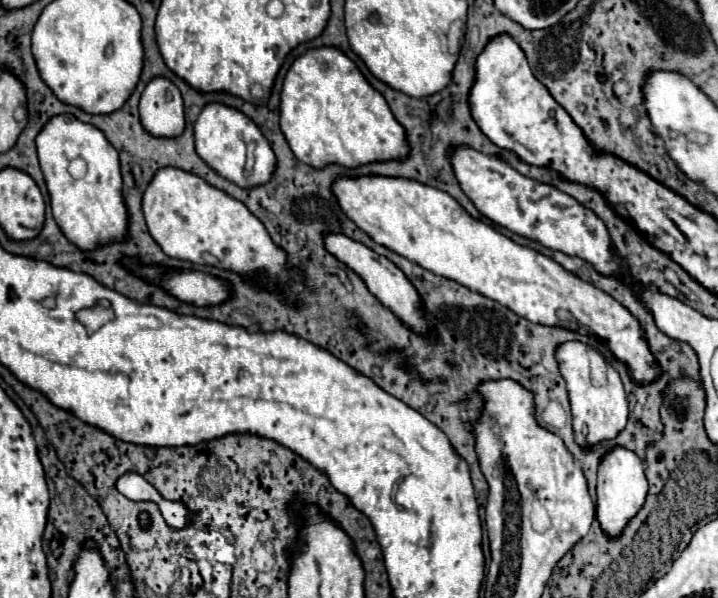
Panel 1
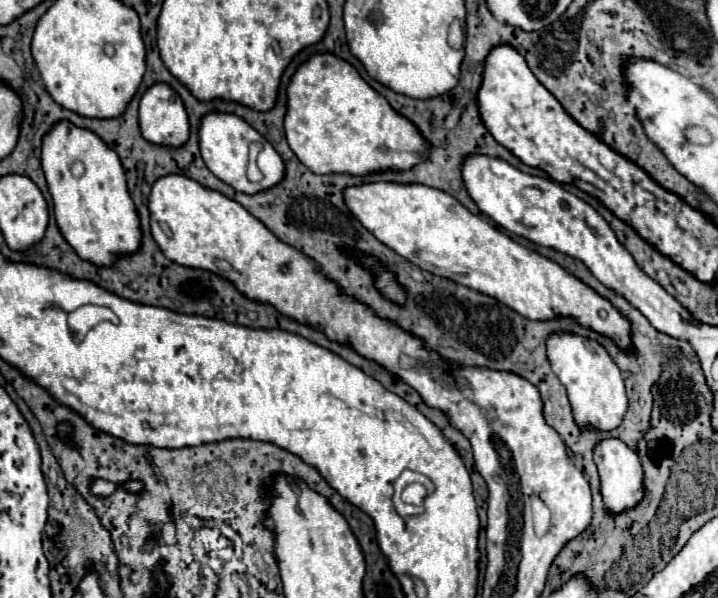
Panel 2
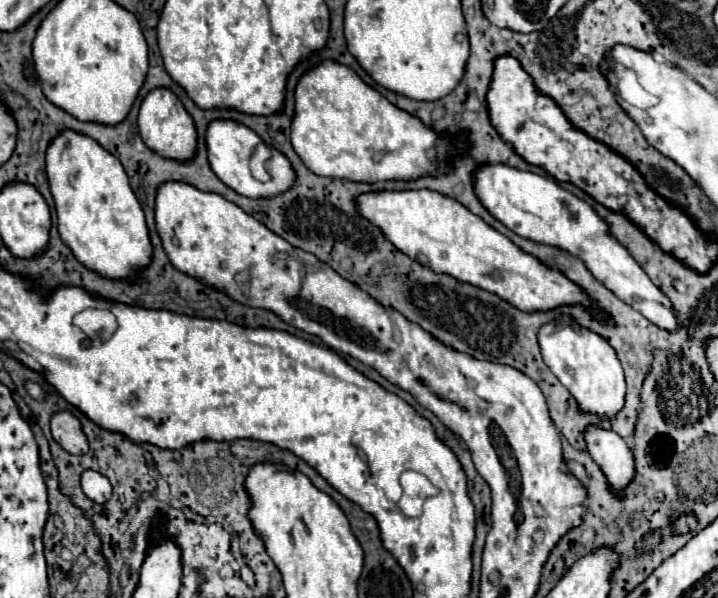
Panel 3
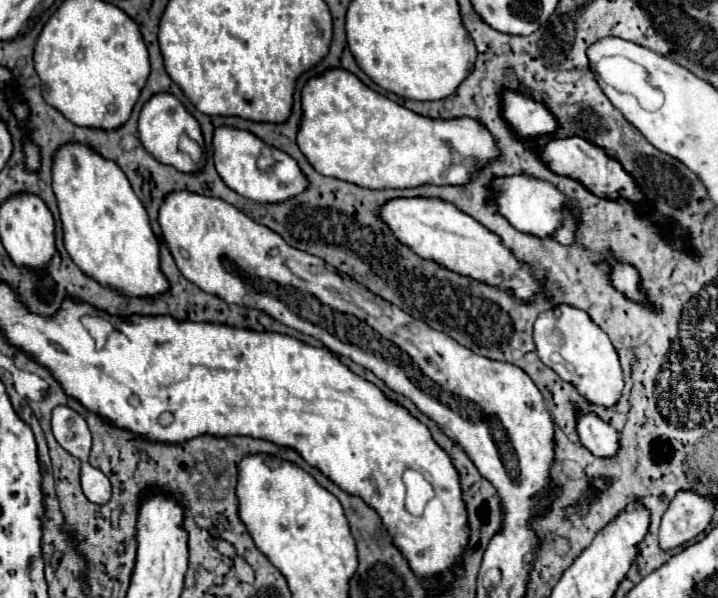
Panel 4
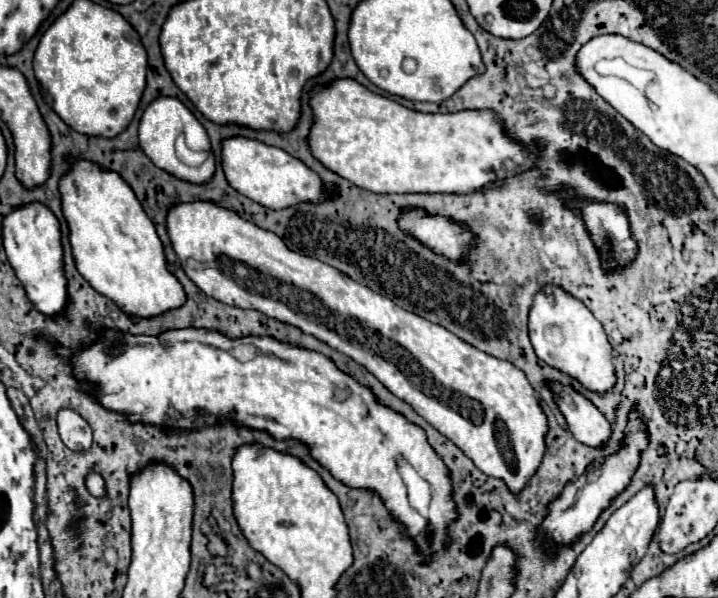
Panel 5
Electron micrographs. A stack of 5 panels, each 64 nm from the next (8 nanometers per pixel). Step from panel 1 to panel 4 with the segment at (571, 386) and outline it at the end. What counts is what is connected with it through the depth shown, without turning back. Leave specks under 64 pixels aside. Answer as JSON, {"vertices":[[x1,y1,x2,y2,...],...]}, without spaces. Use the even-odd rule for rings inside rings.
{"vertices":[[558,304,538,314,534,320,534,344,538,358,562,380,572,382,590,402,614,406,622,390,622,370,618,354,606,332,590,316,570,304]]}

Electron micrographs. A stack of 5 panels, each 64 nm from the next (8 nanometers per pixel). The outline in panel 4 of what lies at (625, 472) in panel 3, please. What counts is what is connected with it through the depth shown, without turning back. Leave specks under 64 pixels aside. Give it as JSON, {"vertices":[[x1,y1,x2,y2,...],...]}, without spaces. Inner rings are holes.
{"vertices":[[574,412,576,434,580,444,586,446,594,456,612,456,618,450,618,432,594,412]]}

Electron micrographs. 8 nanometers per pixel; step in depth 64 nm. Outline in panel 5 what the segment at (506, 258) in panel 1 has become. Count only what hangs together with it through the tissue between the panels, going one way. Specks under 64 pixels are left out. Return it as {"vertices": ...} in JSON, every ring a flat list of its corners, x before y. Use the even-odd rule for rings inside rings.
{"vertices":[[420,208,402,210,398,222,406,234,412,234,412,238,424,242,424,246,432,246,432,250,448,258,462,258,474,242,472,232,466,228,454,224,450,218,426,214]]}

